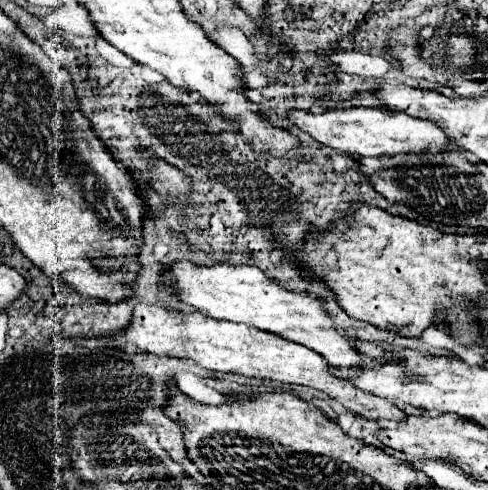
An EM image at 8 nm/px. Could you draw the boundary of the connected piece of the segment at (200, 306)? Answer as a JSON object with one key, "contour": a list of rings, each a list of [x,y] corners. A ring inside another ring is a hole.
{"contour":[[[175,260],[167,272],[161,274],[159,282],[161,290],[173,290],[173,294],[193,306],[195,310],[215,318],[229,320],[255,326],[259,330],[273,332],[285,340],[303,344],[313,352],[321,354],[327,364],[337,368],[361,368],[365,364],[365,356],[361,356],[353,346],[355,340],[341,336],[331,326],[331,316],[323,310],[323,300],[317,300],[309,294],[283,290],[281,284],[263,276],[263,272],[255,266],[199,266],[189,260]]]}

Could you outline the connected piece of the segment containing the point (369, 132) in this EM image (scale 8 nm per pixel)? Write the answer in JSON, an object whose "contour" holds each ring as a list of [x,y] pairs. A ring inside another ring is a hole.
{"contour":[[[333,108],[323,114],[289,110],[287,118],[313,140],[341,152],[357,152],[359,156],[395,156],[427,150],[445,152],[445,148],[457,148],[455,144],[449,144],[449,140],[445,140],[445,132],[441,132],[435,124],[429,124],[429,120],[413,120],[411,116],[379,108]]]}

